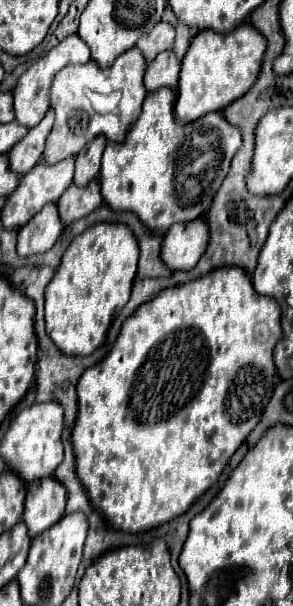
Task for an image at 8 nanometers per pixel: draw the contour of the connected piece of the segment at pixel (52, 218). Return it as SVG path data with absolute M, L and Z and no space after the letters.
M46 205L38 215L34 215L26 225L18 229L16 251L20 257L46 253L52 249L56 239L60 237L64 225L58 215L58 205Z

